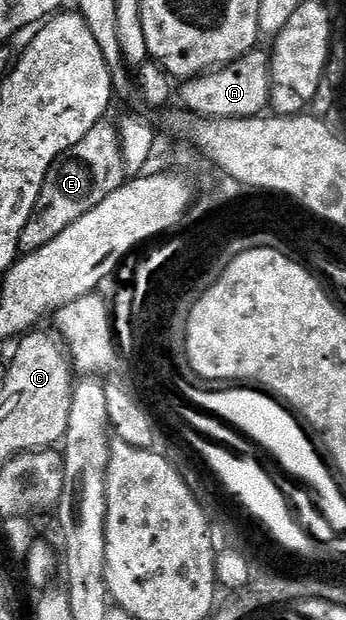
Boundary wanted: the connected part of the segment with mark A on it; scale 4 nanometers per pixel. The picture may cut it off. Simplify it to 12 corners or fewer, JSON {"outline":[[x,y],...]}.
{"outline":[[252,50],[185,80],[185,110],[209,119],[261,115],[270,55]]}

